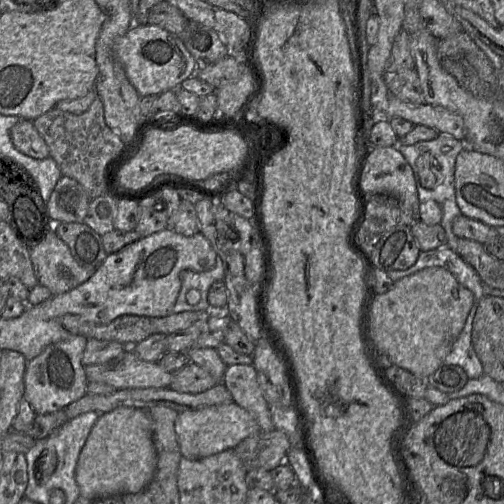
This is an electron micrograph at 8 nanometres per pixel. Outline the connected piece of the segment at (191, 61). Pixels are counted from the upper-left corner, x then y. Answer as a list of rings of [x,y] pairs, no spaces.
[[[133,24],[114,42],[112,53],[141,97],[158,96],[162,92],[176,90],[197,71],[195,59],[183,41],[176,34],[157,25]]]

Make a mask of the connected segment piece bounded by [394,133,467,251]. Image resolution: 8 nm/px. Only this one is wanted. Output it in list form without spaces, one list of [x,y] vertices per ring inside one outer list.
[[[439,133],[437,138],[430,141],[421,141],[413,145],[397,144],[394,147],[401,152],[413,169],[420,202],[434,200],[441,206],[443,216],[440,224],[445,230],[447,245],[456,251],[459,238],[454,234],[452,224],[455,217],[462,213],[456,201],[455,162],[458,154],[467,147],[466,142],[449,134]]]

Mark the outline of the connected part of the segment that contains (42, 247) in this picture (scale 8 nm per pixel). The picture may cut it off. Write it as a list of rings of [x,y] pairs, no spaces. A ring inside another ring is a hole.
[[[50,230],[43,241],[30,249],[30,258],[39,284],[48,288],[52,295],[60,295],[73,290],[88,281],[97,269],[85,268],[78,264],[69,247],[59,238],[55,230]]]

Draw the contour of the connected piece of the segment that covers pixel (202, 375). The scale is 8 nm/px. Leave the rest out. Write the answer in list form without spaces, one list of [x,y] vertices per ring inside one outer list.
[[[193,362],[172,374],[169,388],[177,392],[199,394],[216,385],[216,381],[211,374]]]

